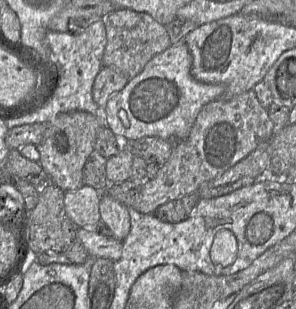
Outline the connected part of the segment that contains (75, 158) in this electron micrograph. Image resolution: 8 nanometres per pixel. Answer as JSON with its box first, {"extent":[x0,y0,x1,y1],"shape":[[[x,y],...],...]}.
{"extent":[37,111,105,192],"shape":[[[70,111],[59,113],[49,122],[40,124],[46,125],[46,130],[45,138],[37,145],[39,164],[50,181],[64,192],[80,189],[84,186],[83,167],[94,151],[98,130],[105,125],[103,120],[85,111]]]}

